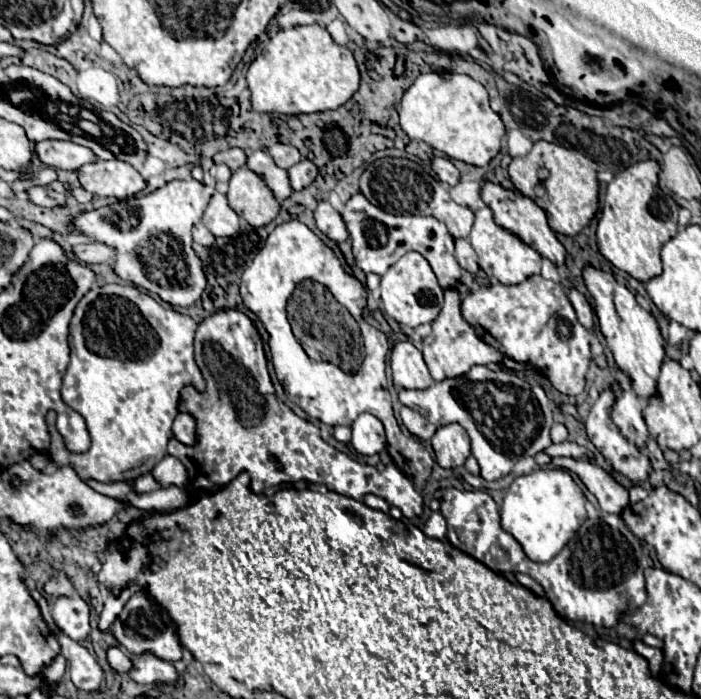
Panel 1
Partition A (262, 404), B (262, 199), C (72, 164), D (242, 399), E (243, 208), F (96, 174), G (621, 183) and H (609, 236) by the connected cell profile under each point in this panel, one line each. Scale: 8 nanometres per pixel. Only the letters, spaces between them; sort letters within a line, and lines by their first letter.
A D
B E
C
F
G H

